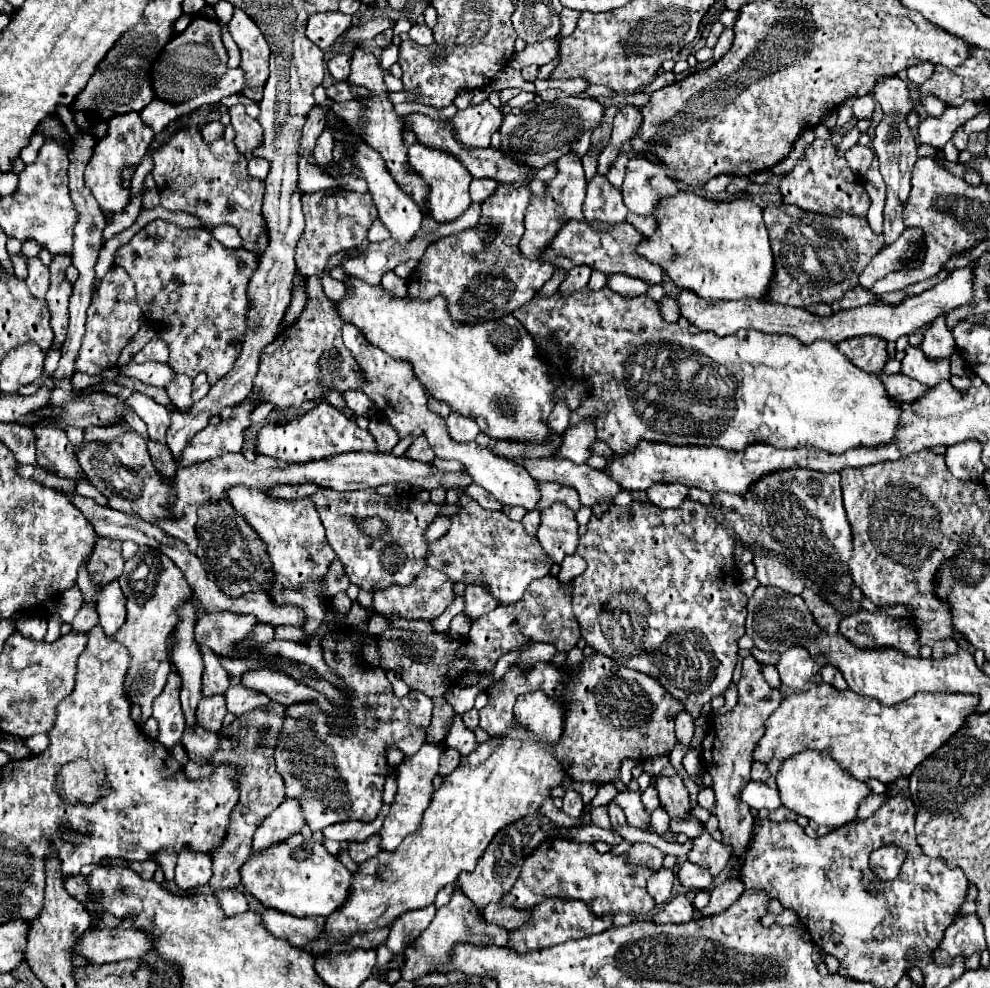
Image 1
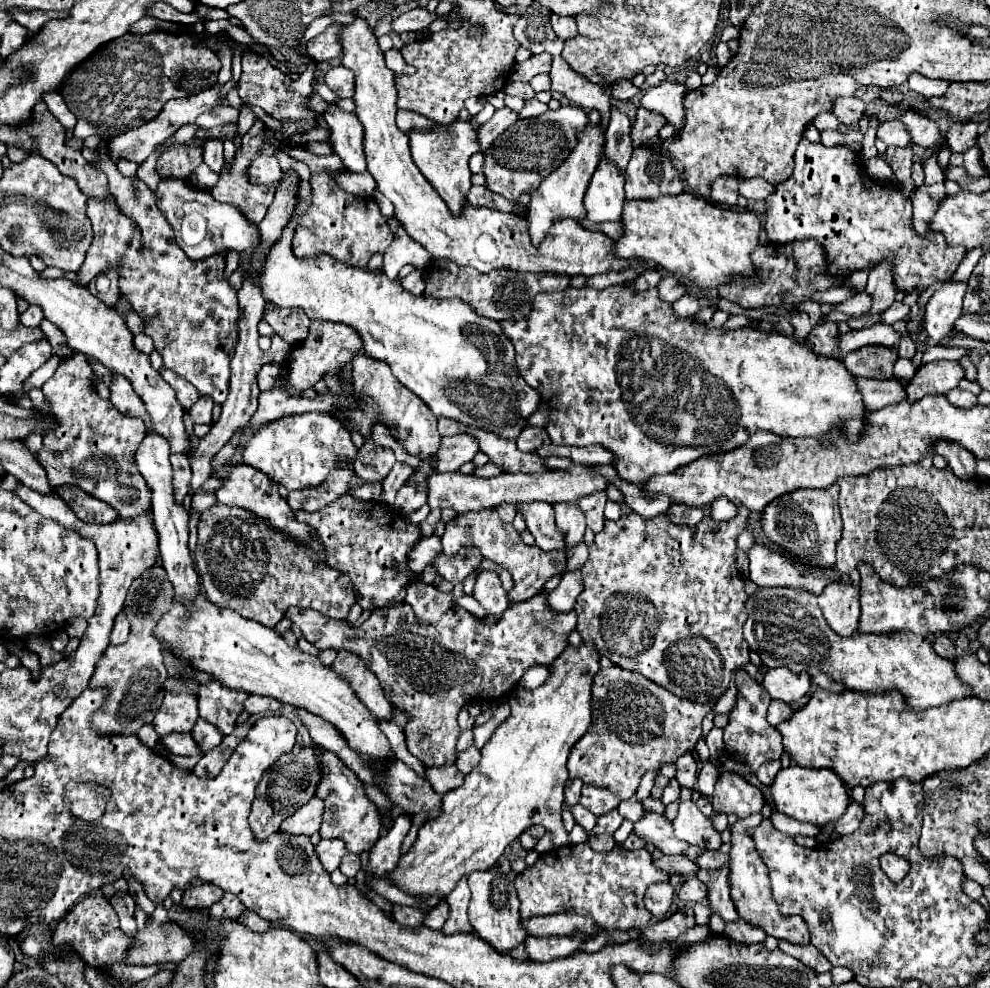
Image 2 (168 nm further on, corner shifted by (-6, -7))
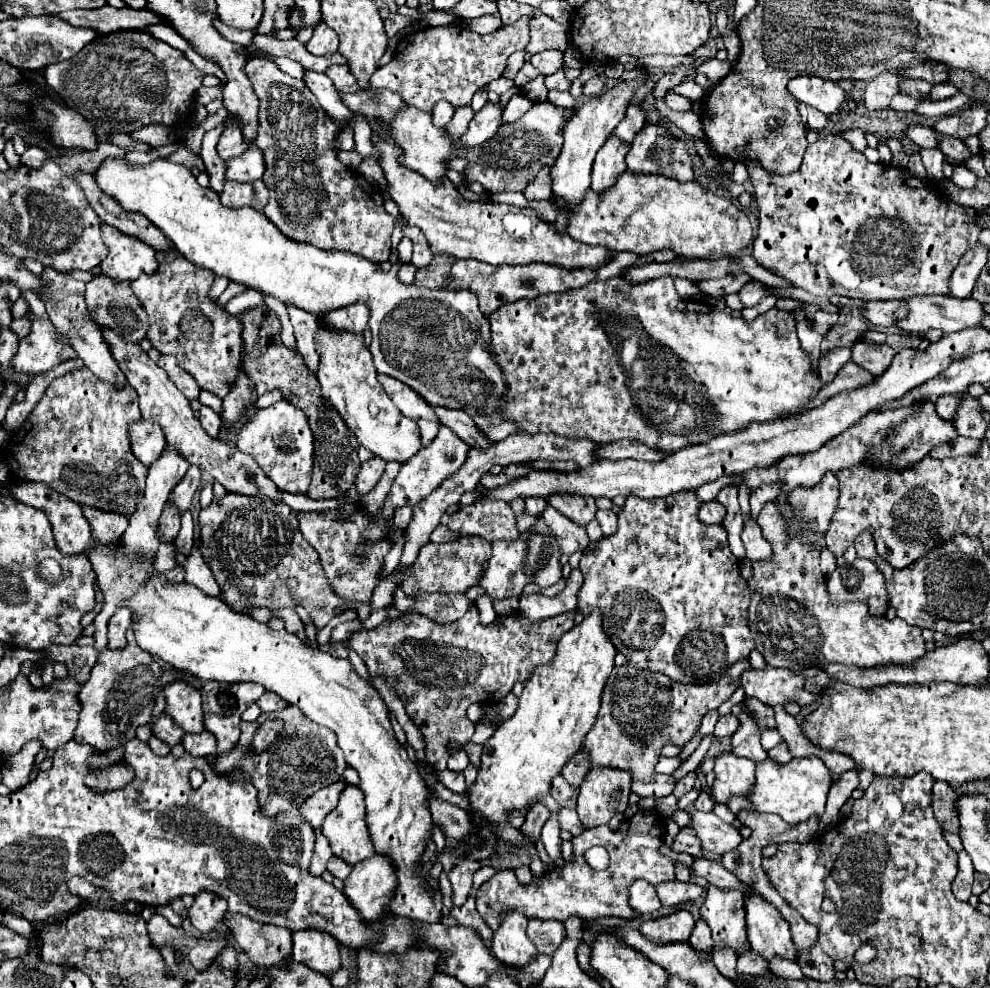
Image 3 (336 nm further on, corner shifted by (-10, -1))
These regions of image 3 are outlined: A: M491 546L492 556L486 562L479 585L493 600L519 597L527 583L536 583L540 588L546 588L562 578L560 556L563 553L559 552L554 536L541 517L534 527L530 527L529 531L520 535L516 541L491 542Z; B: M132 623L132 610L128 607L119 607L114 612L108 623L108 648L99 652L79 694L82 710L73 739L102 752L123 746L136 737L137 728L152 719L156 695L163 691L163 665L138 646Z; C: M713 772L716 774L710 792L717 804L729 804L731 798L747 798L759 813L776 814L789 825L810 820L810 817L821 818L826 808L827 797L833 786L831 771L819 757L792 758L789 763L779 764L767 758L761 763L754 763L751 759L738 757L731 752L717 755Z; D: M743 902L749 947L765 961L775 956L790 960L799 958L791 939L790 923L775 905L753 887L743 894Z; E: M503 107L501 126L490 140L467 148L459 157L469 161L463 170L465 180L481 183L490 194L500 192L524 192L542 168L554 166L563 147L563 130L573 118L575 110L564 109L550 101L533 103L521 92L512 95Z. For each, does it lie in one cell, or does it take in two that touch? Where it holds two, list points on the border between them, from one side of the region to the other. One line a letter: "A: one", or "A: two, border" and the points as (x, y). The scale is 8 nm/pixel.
A: one
B: two, border (131, 627), (126, 632), (126, 643), (124, 646), (108, 648)
C: two, border (756, 763), (753, 788), (747, 797)
D: one
E: two, border (533, 104), (513, 122), (501, 125)

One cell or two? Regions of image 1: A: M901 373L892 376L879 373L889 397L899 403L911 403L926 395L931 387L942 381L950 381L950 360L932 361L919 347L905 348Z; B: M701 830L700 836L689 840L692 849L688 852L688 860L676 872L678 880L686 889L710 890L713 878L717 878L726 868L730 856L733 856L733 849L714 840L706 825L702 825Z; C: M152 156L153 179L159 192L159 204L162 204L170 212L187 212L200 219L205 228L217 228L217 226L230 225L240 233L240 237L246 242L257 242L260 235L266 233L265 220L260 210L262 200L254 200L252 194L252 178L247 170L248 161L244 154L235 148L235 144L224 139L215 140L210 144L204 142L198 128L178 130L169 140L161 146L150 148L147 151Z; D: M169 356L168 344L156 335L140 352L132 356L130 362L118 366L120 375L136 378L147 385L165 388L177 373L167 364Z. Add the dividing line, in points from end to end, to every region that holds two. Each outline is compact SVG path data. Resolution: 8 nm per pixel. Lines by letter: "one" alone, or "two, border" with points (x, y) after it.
A: two, border (900, 373), (921, 381), (930, 387)
B: two, border (688, 861), (701, 865), (713, 877)
C: one
D: two, border (130, 359), (137, 363), (151, 360), (166, 363)

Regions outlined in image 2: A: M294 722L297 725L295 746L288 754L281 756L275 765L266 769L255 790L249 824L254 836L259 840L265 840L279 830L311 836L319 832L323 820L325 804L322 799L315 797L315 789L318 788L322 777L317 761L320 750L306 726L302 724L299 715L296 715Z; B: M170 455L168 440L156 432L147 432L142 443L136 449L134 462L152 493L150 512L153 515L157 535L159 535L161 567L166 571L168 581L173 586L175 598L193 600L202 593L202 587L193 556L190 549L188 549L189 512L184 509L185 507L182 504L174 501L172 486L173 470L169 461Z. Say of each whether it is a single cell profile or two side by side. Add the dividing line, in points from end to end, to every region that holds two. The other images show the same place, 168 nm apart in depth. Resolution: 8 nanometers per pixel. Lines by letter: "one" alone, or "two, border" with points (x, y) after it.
A: two, border (314, 796), (288, 816), (280, 824), (280, 829)
B: one

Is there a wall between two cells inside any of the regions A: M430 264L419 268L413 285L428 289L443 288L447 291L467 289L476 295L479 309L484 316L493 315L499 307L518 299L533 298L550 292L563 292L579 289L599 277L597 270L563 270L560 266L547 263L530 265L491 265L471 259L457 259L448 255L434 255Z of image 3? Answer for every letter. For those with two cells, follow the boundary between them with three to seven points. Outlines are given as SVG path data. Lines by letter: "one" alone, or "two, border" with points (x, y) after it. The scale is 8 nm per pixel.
A: two, border (455, 258), (450, 264), (448, 280), (443, 287)

